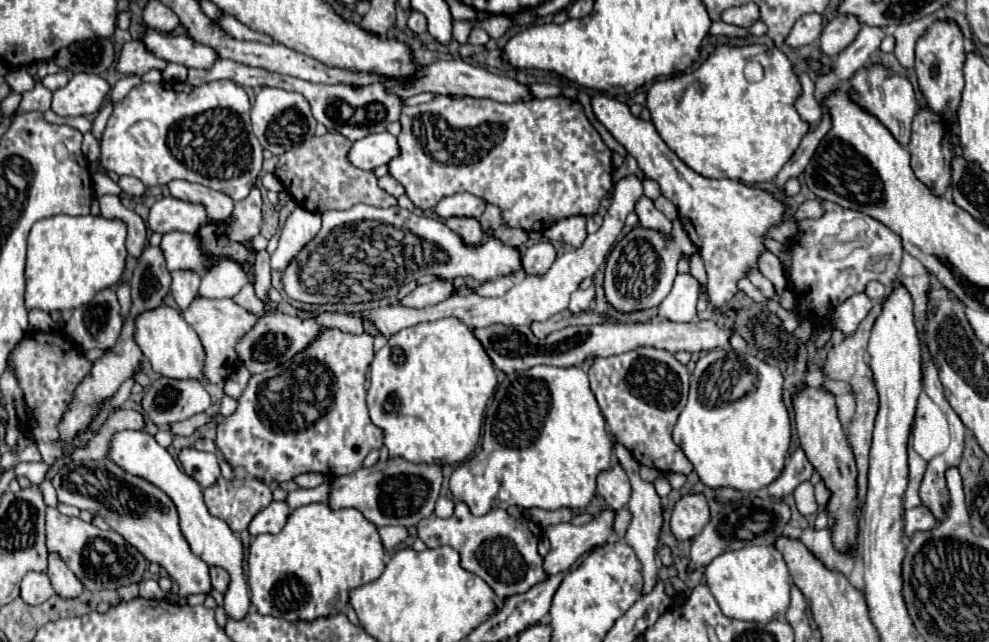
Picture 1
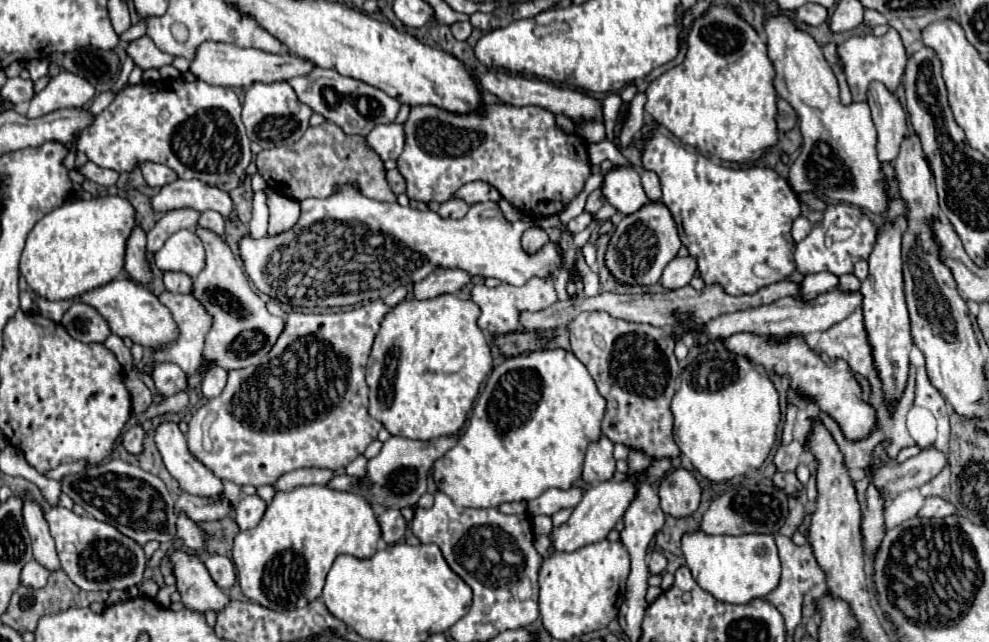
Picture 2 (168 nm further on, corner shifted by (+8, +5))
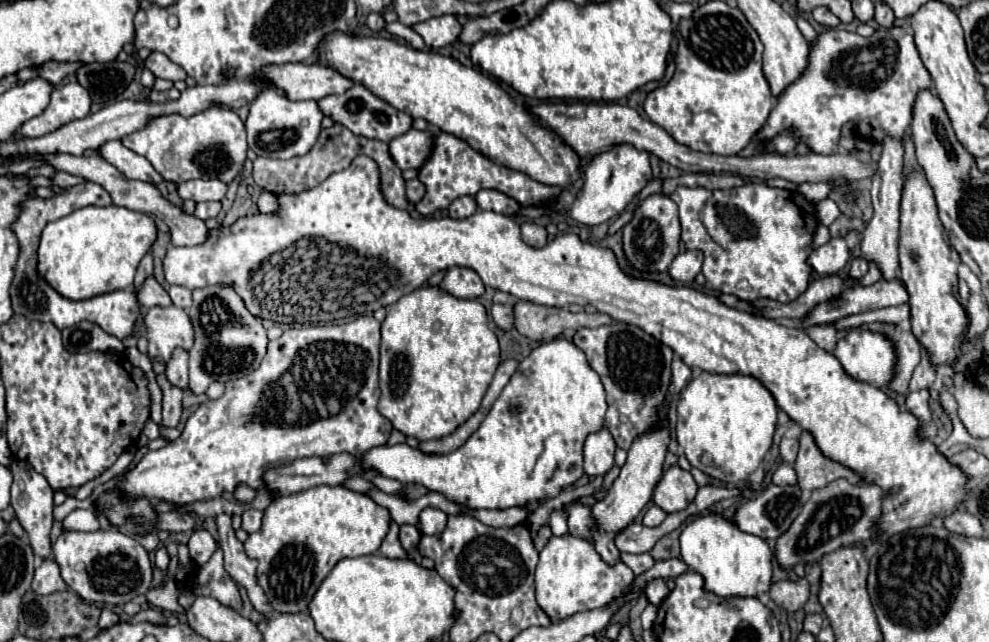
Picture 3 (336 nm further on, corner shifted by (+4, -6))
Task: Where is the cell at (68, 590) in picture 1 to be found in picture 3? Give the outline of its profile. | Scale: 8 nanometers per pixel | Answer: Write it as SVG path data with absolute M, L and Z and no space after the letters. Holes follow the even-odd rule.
M12 460L10 470L14 474L14 482L12 482L12 508L16 510L16 516L18 516L22 528L26 530L26 534L30 538L34 554L38 554L42 558L48 558L50 556L48 534L50 534L50 528L52 528L52 508L54 508L52 496L54 496L54 490L46 482L46 478L42 474L38 474L24 460Z

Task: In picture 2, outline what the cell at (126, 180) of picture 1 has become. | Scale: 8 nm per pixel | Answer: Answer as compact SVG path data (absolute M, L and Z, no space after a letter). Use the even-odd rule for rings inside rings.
M88 161L88 163L80 169L80 173L84 173L86 179L90 179L90 181L94 181L94 183L98 183L98 185L104 185L104 187L116 185L116 183L118 183L118 177L120 177L116 171L102 169L102 167L94 165L92 161Z

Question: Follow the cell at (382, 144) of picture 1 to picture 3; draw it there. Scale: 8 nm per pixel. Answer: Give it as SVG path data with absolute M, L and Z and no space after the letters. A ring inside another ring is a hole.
M410 130L390 142L390 154L396 164L406 168L422 168L434 150L434 134L430 130Z

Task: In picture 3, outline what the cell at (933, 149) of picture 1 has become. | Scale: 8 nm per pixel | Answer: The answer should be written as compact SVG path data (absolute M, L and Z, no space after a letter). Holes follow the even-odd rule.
M920 172L904 180L900 204L900 280L906 284L912 306L912 332L928 350L934 364L954 364L966 334L968 318L958 302L958 252L950 246L948 234L938 218L934 192Z

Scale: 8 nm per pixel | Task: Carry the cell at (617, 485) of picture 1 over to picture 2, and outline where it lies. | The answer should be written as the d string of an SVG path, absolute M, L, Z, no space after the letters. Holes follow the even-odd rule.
M600 437L600 441L592 443L586 451L584 459L584 483L600 483L610 481L616 471L616 461L612 457L612 441Z

